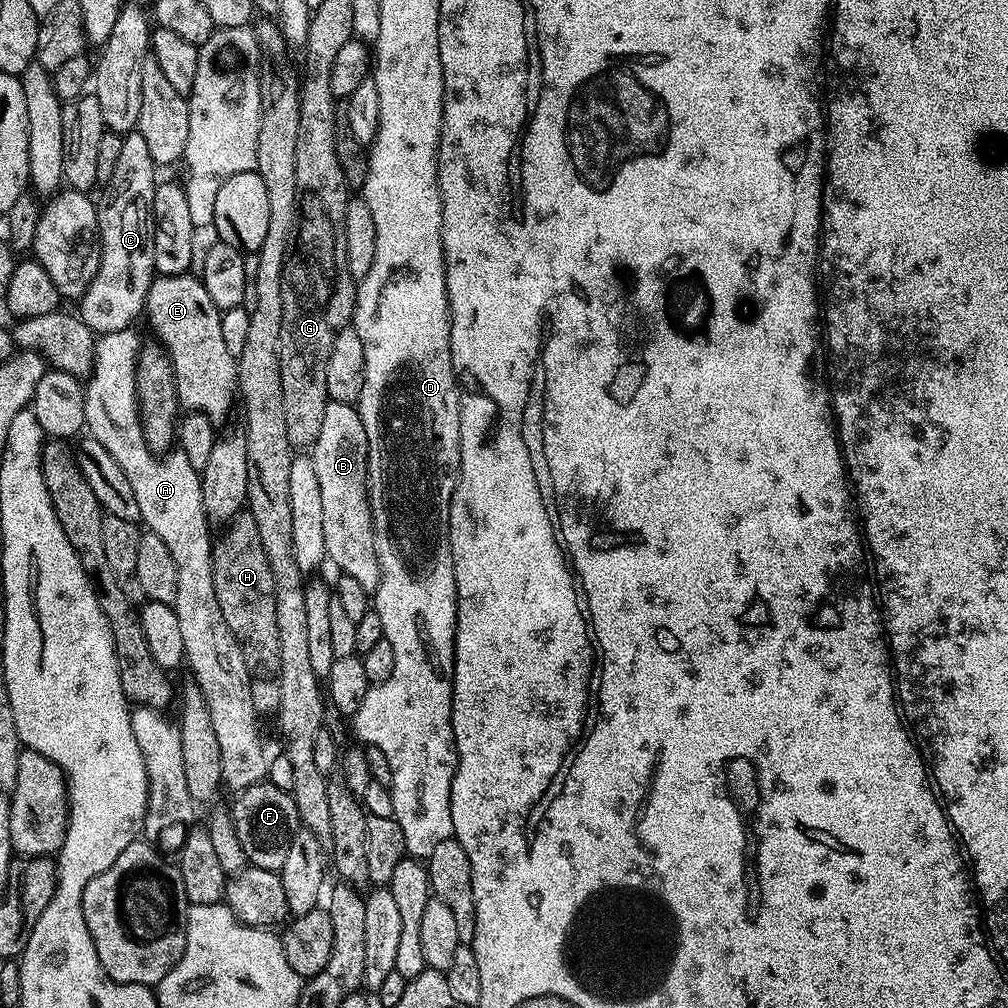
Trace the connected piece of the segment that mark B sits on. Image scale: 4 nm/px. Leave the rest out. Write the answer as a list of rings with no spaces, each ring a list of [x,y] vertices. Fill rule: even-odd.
[[[328,401],[318,438],[310,455],[318,474],[322,494],[322,534],[326,537],[325,557],[340,567],[345,576],[355,578],[362,587],[375,594],[380,581],[380,563],[376,535],[372,525],[372,507],[368,501],[368,443],[366,426],[362,426],[359,407]]]

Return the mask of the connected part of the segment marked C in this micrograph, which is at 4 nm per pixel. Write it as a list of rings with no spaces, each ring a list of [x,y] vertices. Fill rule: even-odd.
[[[135,130],[127,133],[124,136],[122,142],[122,150],[118,154],[118,166],[114,166],[114,174],[110,178],[110,182],[103,185],[100,200],[98,196],[98,207],[96,210],[96,223],[100,226],[100,265],[98,270],[88,289],[84,291],[84,295],[80,297],[78,301],[78,315],[80,320],[87,328],[92,331],[93,334],[103,334],[105,332],[113,332],[114,330],[122,330],[123,328],[133,327],[137,322],[136,319],[141,319],[144,312],[144,300],[148,296],[148,291],[152,285],[154,277],[157,275],[156,263],[154,262],[154,230],[156,229],[156,223],[152,221],[152,207],[154,206],[154,190],[158,183],[158,166],[154,162],[154,158],[150,158],[150,149],[147,148],[145,140],[142,138],[142,134]]]

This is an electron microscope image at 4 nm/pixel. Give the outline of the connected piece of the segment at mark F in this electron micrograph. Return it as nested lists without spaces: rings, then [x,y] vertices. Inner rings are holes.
[[[261,782],[254,786],[246,786],[231,797],[230,811],[234,830],[242,850],[246,850],[246,858],[253,868],[265,868],[271,872],[279,872],[286,862],[286,853],[290,851],[290,842],[301,827],[300,815],[292,801],[291,791],[283,792],[278,786],[269,782]]]

